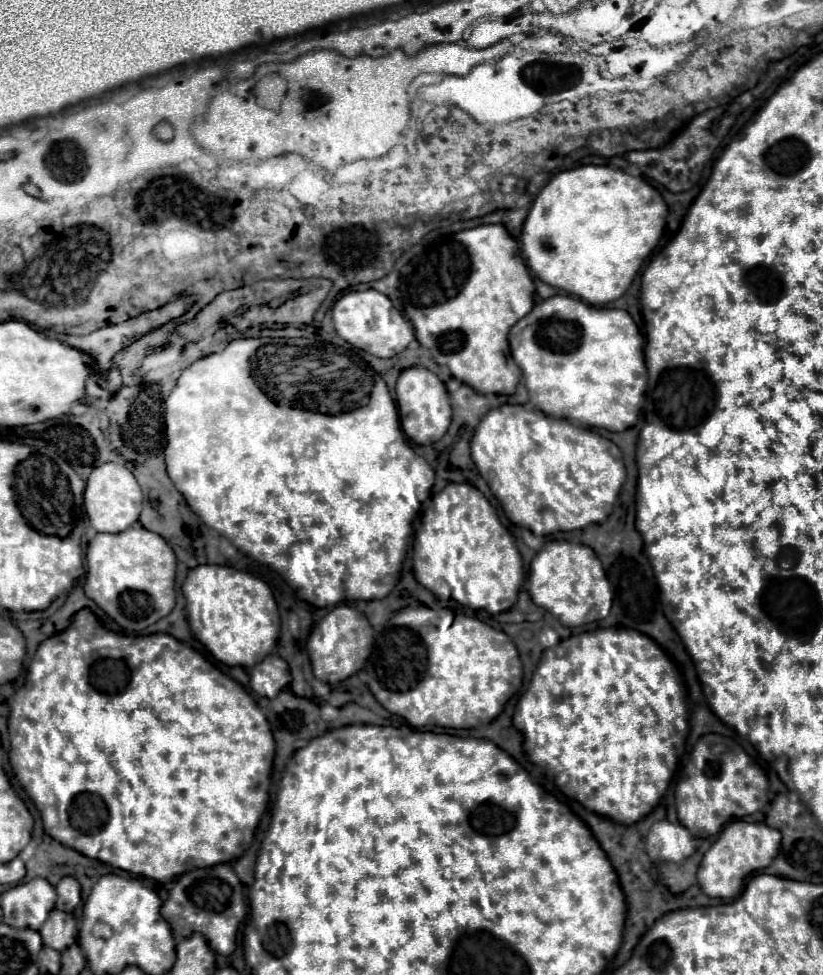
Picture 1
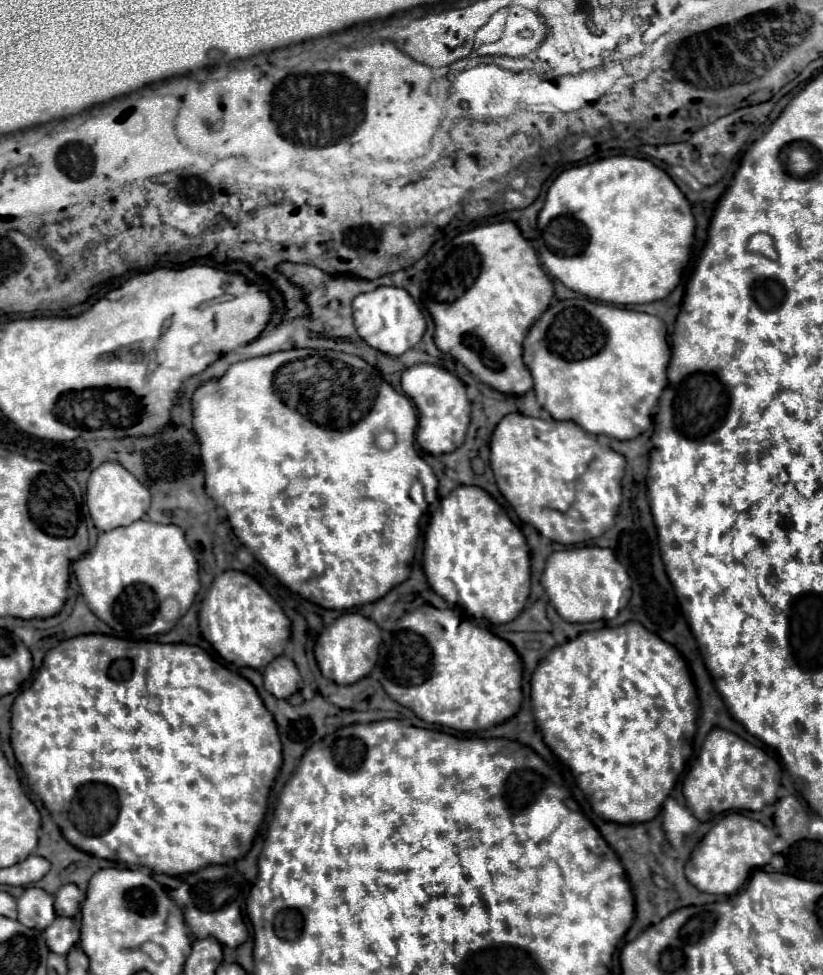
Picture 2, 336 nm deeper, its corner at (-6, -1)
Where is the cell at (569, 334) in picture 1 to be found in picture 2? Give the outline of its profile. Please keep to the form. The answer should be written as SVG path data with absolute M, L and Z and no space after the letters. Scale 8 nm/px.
M575 297L575 299L553 303L539 317L539 321L531 327L531 331L527 333L527 339L523 343L523 361L525 361L527 369L531 371L531 377L533 377L533 383L535 383L533 389L535 389L535 395L537 395L537 403L543 409L547 409L553 419L559 419L559 421L571 419L591 435L607 435L607 437L613 437L613 439L619 439L619 441L635 439L637 435L641 435L652 425L652 415L654 415L661 391L667 385L669 359L671 359L671 353L669 353L669 343L667 343L667 329L665 329L665 323L659 317L649 315L649 313L641 313L641 311L633 311L633 309L607 305L607 303L595 303L595 301L589 301L585 297Z

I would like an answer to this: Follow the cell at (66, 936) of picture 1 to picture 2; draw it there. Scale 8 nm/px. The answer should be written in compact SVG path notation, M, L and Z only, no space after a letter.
M57 917L51 927L43 931L43 937L53 953L67 955L71 947L75 947L75 943L79 941L79 927L71 919Z

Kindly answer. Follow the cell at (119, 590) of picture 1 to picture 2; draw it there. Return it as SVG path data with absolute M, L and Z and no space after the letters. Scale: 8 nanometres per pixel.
M135 521L129 527L117 527L97 537L95 549L73 563L81 595L87 607L109 627L127 633L131 639L143 639L167 633L187 613L199 591L199 565L185 541L185 533L177 525L161 525L153 521Z

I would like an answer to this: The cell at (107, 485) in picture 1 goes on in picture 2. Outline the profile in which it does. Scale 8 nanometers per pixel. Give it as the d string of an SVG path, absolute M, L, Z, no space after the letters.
M103 463L99 465L89 481L87 481L87 507L89 515L93 519L93 525L99 531L111 531L121 525L131 525L133 521L139 521L145 517L151 503L151 493L145 485L141 485L123 465L119 463Z

